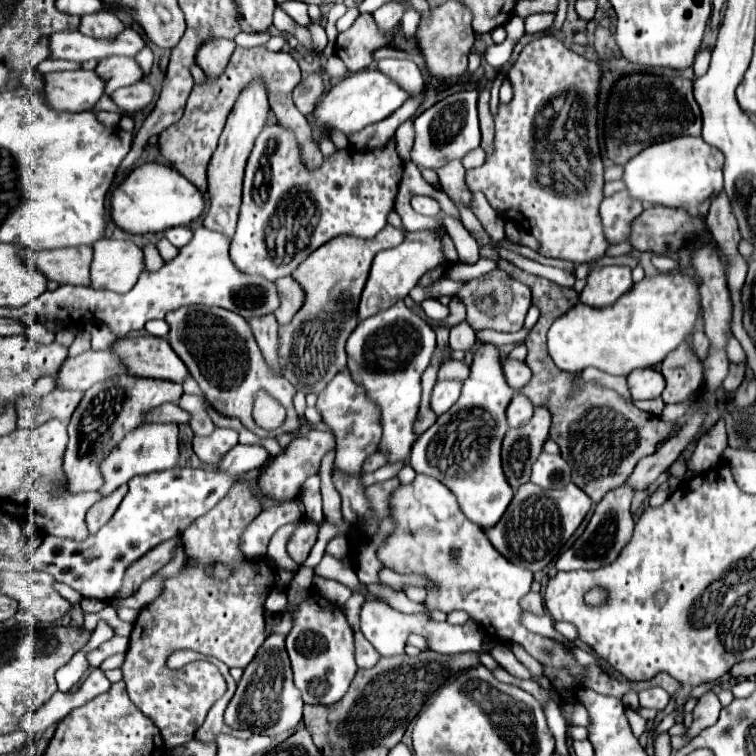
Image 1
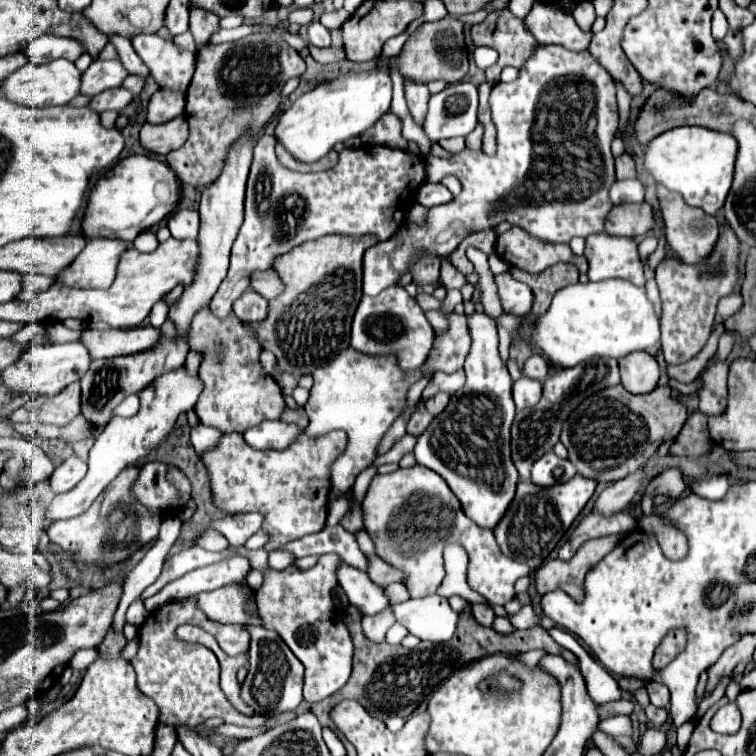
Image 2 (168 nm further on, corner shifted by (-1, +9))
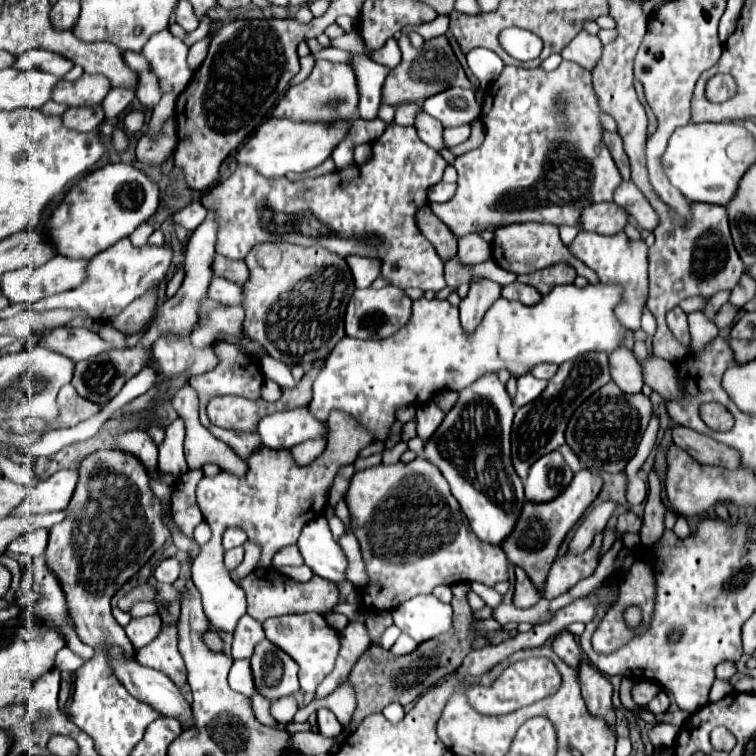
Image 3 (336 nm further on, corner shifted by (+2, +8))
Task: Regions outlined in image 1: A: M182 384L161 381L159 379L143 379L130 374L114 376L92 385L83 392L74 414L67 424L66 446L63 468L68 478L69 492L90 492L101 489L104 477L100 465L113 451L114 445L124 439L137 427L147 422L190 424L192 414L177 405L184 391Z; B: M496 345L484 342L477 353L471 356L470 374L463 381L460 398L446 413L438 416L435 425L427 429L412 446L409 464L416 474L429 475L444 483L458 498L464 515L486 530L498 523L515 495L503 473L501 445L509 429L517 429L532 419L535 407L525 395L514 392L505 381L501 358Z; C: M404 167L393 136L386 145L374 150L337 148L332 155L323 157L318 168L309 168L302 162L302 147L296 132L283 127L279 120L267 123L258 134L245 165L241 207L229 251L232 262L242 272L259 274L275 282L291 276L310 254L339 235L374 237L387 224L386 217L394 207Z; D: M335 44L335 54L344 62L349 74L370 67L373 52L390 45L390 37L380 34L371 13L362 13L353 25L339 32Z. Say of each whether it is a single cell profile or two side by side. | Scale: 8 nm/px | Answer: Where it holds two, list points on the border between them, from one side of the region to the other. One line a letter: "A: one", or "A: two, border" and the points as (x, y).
A: two, border (176, 404), (168, 402), (155, 407), (147, 415), (148, 420)
B: two, border (515, 392), (504, 411), (506, 424), (509, 428)
C: one
D: one

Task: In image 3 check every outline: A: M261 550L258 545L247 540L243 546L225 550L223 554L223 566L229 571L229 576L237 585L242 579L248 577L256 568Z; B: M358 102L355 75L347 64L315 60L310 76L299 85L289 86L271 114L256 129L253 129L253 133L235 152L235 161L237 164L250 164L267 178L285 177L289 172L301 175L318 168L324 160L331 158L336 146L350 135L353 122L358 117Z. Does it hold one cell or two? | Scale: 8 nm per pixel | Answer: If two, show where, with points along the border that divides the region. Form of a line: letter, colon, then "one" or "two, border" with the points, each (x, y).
A: two, border (243, 546), (244, 554), (240, 562), (229, 572)
B: two, border (270, 115), (285, 115), (301, 120), (323, 121), (339, 119), (347, 115), (355, 117)

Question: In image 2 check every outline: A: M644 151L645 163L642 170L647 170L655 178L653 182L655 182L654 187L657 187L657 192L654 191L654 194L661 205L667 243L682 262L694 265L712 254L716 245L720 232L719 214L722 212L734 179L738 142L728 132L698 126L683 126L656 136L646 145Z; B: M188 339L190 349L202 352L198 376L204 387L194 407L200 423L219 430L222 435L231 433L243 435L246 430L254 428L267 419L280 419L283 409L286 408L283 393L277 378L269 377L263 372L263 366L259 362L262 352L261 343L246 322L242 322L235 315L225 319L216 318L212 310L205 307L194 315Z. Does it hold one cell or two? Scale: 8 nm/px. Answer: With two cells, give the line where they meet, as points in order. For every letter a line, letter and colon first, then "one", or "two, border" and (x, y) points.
A: two, border (655, 183), (659, 182), (668, 189), (675, 190), (690, 205), (718, 216)
B: one

